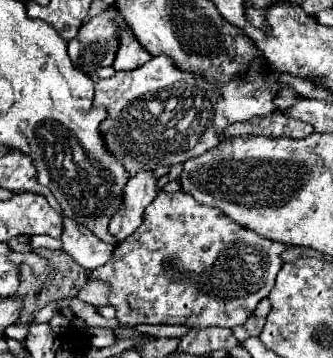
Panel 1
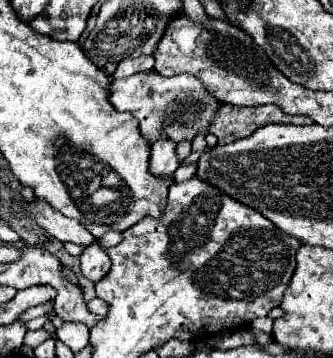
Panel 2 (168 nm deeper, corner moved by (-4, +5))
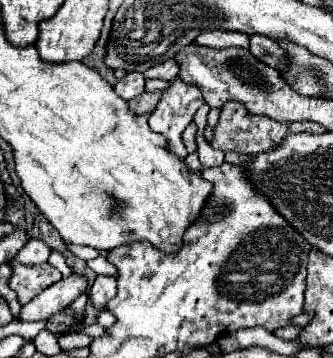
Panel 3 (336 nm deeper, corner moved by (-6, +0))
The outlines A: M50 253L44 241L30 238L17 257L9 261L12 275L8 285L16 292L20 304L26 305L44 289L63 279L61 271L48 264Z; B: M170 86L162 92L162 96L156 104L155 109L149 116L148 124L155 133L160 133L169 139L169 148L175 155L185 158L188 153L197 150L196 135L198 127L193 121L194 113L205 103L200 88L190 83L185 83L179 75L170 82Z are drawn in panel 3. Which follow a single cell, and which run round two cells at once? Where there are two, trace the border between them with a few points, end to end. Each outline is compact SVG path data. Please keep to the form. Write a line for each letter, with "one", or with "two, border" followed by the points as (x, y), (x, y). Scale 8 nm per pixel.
A: two, border (15, 258), (25, 264), (47, 262)
B: two, border (192, 120), (181, 133), (183, 145), (188, 152)

